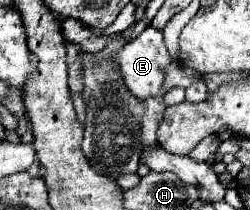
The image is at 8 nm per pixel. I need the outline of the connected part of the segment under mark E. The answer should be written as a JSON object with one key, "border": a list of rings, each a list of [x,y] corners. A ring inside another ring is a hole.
{"border":[[[148,25],[140,37],[136,37],[134,41],[126,43],[118,53],[116,53],[116,67],[126,83],[126,87],[138,97],[138,99],[146,99],[146,97],[154,97],[154,93],[158,93],[158,89],[162,87],[164,81],[164,71],[170,63],[170,55],[168,49],[164,45],[162,39],[162,29],[156,29],[152,25]]]}

